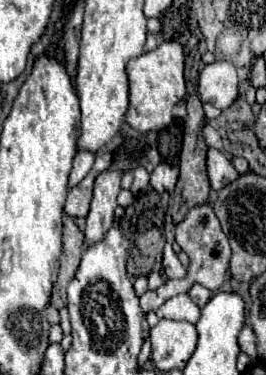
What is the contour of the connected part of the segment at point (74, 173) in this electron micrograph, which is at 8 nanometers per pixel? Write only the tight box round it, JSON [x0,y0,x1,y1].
[69,151,95,189]

